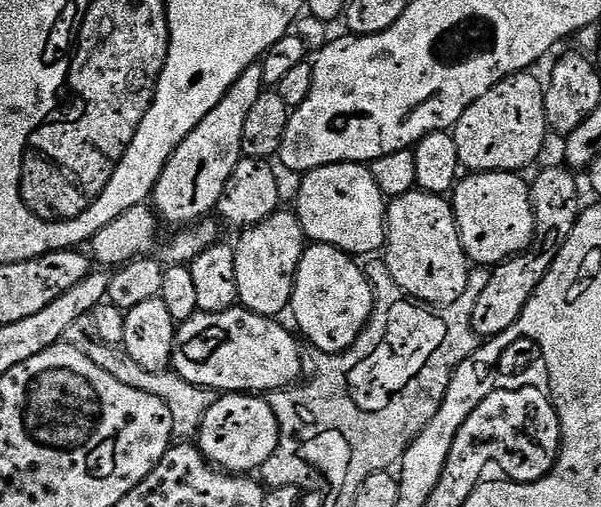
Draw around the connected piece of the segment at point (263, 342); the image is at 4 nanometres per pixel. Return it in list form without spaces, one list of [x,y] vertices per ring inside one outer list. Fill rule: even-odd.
[[[240,306],[222,312],[198,310],[194,316],[177,324],[172,371],[189,383],[212,388],[218,394],[268,394],[290,387],[303,376],[301,348],[297,345],[298,337],[292,331],[289,333],[281,322],[280,319],[260,316]]]

